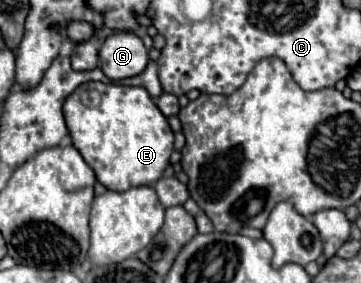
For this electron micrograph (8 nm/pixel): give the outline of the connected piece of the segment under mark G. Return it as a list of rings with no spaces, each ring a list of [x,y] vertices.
[[[125,31],[113,33],[105,39],[105,43],[99,49],[99,59],[103,73],[113,81],[135,77],[149,63],[143,41],[135,33]]]

